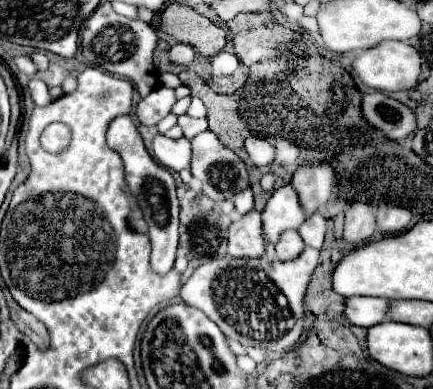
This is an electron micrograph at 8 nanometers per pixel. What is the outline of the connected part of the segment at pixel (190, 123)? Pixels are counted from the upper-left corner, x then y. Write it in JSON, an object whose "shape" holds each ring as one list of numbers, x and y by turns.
{"shape":[[183,114,183,116,179,116,179,126,183,128,185,138,193,140,199,132,207,130,207,118,191,118,191,116]]}

